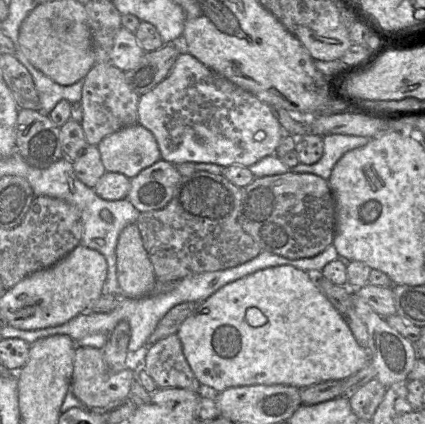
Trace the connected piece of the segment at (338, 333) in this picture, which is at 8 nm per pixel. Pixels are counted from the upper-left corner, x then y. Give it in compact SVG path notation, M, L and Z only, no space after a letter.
M279 265L259 270L223 286L208 299L196 305L196 309L183 321L176 334L181 341L183 353L190 368L201 385L206 387L206 392L221 393L228 388L239 386L277 384L302 389L325 381L345 380L370 363L369 352L357 343L341 314L316 285L316 275L290 265Z

